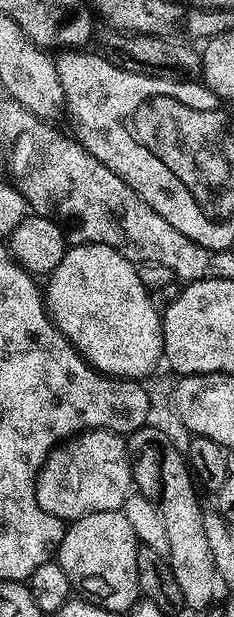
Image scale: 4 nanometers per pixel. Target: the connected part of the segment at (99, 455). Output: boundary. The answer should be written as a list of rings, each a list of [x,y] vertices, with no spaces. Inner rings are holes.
[[[82,430],[64,439],[48,454],[48,459],[36,475],[36,499],[42,512],[65,520],[75,520],[94,512],[120,510],[128,495],[133,493],[132,464],[128,456],[127,441],[113,430]]]

